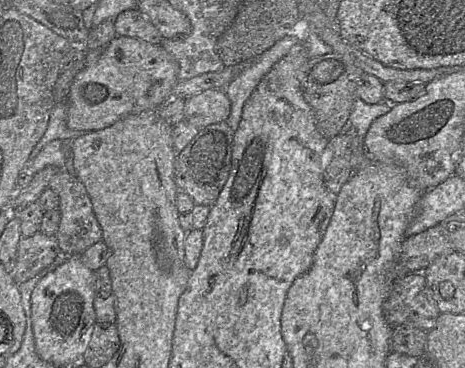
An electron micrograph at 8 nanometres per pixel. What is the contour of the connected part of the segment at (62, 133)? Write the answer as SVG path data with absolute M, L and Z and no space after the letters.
M56 103L51 112L48 127L44 135L41 137L41 139L38 141L38 143L35 145L32 152L30 153L29 160L33 161L33 159L38 155L42 148L44 148L45 145L53 140L73 140L88 132L91 131L79 131L70 129L67 126L66 103Z

